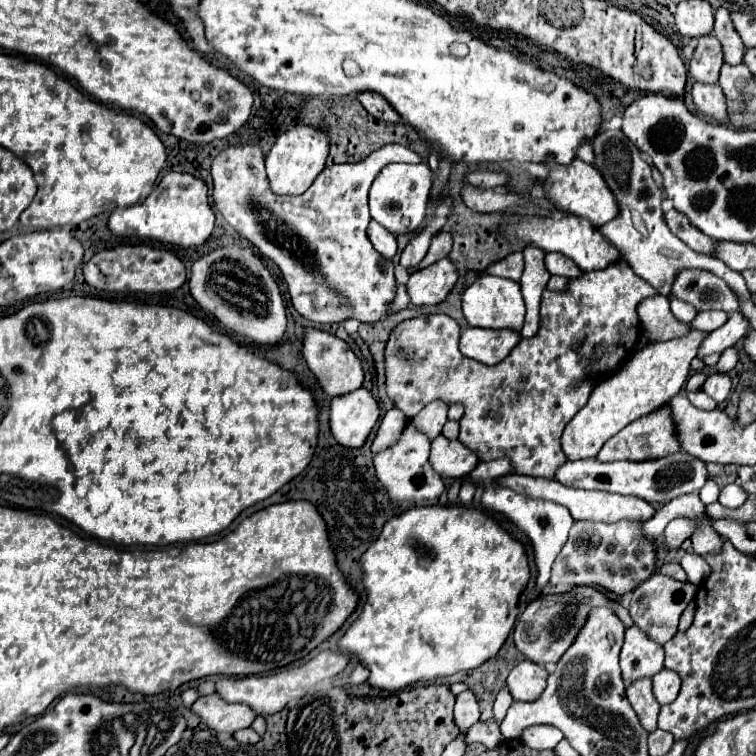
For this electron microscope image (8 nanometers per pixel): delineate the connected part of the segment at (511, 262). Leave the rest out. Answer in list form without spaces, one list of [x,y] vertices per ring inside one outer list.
[[[514,252],[508,258],[496,262],[496,266],[492,264],[488,268],[488,274],[502,276],[502,278],[510,278],[510,280],[516,280],[516,282],[520,280],[522,272],[524,272],[524,256],[522,256],[522,252]]]

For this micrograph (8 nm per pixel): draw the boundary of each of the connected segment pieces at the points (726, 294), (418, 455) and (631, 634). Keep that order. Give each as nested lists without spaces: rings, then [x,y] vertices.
[[[682,270],[672,286],[672,296],[680,298],[698,310],[738,310],[740,298],[728,284],[704,270]]]
[[[406,424],[406,430],[402,430],[396,444],[390,446],[390,450],[382,450],[380,454],[374,456],[376,476],[386,486],[392,500],[396,500],[396,502],[410,500],[416,504],[434,502],[444,492],[444,480],[428,464],[428,454],[430,454],[428,436],[422,430],[416,430],[416,426]]]
[[[630,626],[624,634],[620,668],[626,682],[654,676],[660,668],[664,668],[664,650],[660,644],[652,642],[644,632],[640,632],[638,626]]]

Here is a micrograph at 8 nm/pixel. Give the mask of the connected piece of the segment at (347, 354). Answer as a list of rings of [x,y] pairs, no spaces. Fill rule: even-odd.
[[[306,328],[304,330],[304,348],[302,354],[308,362],[308,368],[314,372],[314,376],[318,378],[322,390],[330,396],[336,398],[340,394],[350,394],[352,390],[362,388],[364,384],[364,372],[362,372],[362,364],[360,358],[350,350],[350,346],[336,338],[334,334],[322,332],[322,330],[314,330],[314,328]]]

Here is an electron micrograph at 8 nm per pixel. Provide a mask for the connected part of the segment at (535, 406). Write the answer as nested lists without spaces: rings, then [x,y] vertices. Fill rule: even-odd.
[[[624,260],[608,266],[606,270],[584,272],[580,280],[576,278],[570,282],[572,286],[562,294],[544,290],[538,334],[530,340],[520,340],[510,356],[494,366],[484,366],[462,356],[462,352],[458,350],[460,326],[456,324],[456,320],[444,314],[418,316],[398,324],[392,330],[386,346],[386,392],[390,400],[408,420],[416,416],[416,406],[426,406],[436,398],[444,400],[446,404],[460,402],[464,404],[466,412],[460,420],[458,440],[474,450],[482,462],[508,456],[512,458],[518,474],[554,478],[554,472],[568,460],[560,448],[562,430],[574,418],[574,414],[586,406],[592,392],[590,376],[606,376],[612,370],[620,370],[620,366],[628,358],[632,358],[640,338],[640,318],[636,314],[636,306],[644,298],[658,294],[656,288],[636,276]],[[618,338],[622,340],[622,344],[616,344]]]

